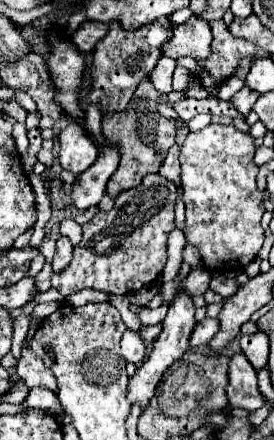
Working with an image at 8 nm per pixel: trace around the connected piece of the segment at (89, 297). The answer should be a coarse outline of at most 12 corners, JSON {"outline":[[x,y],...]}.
{"outline":[[80,290],[68,298],[72,306],[106,302],[108,296],[96,290]]}

